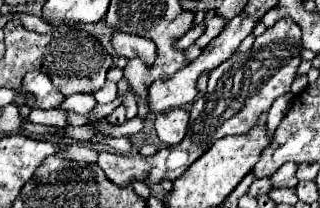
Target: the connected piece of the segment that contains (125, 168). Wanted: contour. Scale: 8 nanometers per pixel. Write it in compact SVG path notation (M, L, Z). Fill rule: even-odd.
M280 19L272 27L266 29L264 35L256 37L256 43L246 53L234 53L232 59L224 61L224 65L216 67L208 75L208 89L200 95L190 111L190 125L188 133L182 143L172 147L162 147L152 157L138 155L118 155L118 153L100 153L98 165L106 173L106 177L118 185L128 187L132 181L150 181L160 183L164 179L174 181L178 179L198 157L212 147L214 141L228 137L228 135L244 135L248 133L258 117L268 111L276 97L290 91L290 85L296 77L300 67L300 27L292 19Z

